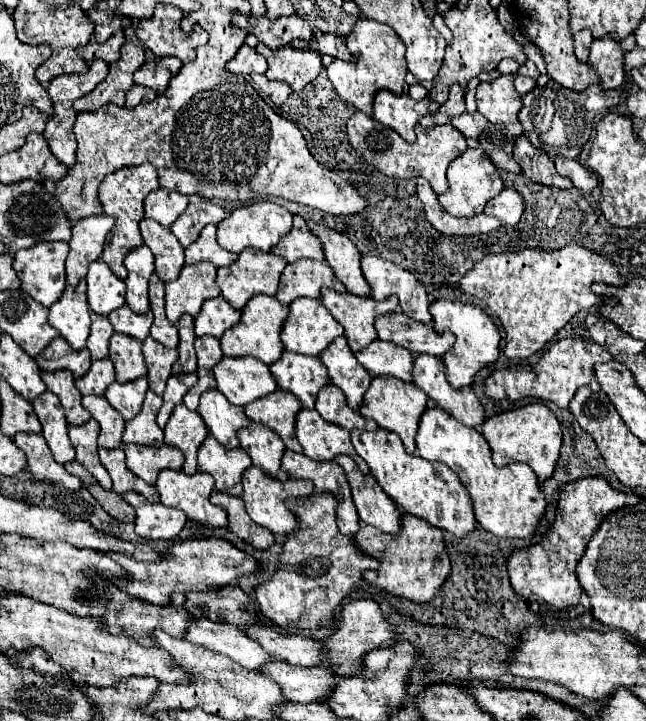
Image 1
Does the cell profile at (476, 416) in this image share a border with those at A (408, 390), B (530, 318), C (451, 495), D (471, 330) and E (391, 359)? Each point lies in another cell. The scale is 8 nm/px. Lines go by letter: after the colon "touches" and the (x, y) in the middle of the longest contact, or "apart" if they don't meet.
A: touches (421, 389)
B: apart
C: apart
D: touches (447, 379)
E: touches (411, 368)

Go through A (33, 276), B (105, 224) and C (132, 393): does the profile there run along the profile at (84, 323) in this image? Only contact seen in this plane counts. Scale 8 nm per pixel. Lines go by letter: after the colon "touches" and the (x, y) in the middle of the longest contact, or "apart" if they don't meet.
A: touches (59, 296)
B: touches (76, 285)
C: apart

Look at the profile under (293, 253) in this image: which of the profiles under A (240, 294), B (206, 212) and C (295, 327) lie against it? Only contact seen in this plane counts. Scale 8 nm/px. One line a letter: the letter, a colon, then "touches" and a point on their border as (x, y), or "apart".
A: touches (280, 256)
B: apart
C: apart

